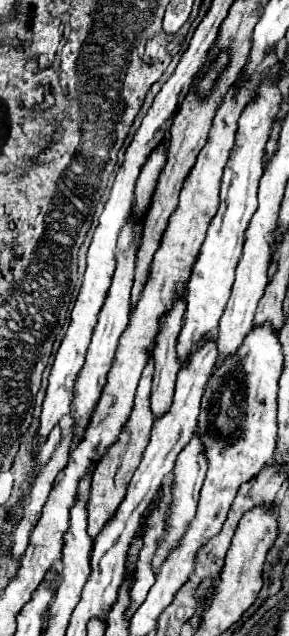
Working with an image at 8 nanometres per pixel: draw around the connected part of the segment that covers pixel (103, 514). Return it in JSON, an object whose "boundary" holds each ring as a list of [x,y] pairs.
{"boundary":[[[152,356],[148,358],[148,364],[142,372],[140,384],[138,384],[138,392],[136,392],[136,400],[134,400],[134,408],[130,418],[126,420],[118,440],[104,452],[104,456],[100,458],[96,470],[94,470],[94,484],[92,484],[92,492],[90,492],[90,508],[88,508],[88,520],[90,520],[90,536],[94,538],[106,524],[106,520],[110,520],[110,516],[116,512],[118,504],[122,502],[122,496],[126,494],[126,484],[130,482],[130,476],[134,474],[134,470],[138,468],[144,448],[150,440],[150,430],[152,430],[152,422],[154,422],[154,414],[150,410],[150,390],[152,390],[152,372],[154,372],[154,360]]]}

